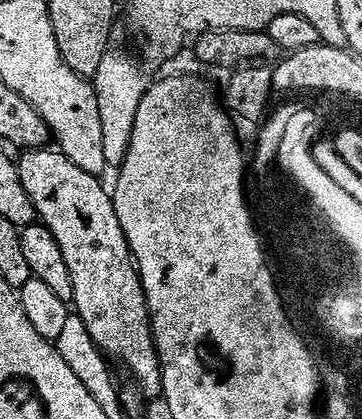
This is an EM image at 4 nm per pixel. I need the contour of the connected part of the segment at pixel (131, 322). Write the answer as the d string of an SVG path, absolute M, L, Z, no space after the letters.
M57 148L25 150L17 161L21 185L29 192L29 200L33 200L38 221L53 232L53 240L57 240L61 256L65 256L73 284L74 313L81 316L100 354L124 362L135 377L132 378L134 385L144 395L158 395L163 381L155 338L151 335L147 297L131 249L127 247L125 232L121 232L121 220L117 220L108 187L103 187L100 179L85 172L85 168L77 168L77 164Z

